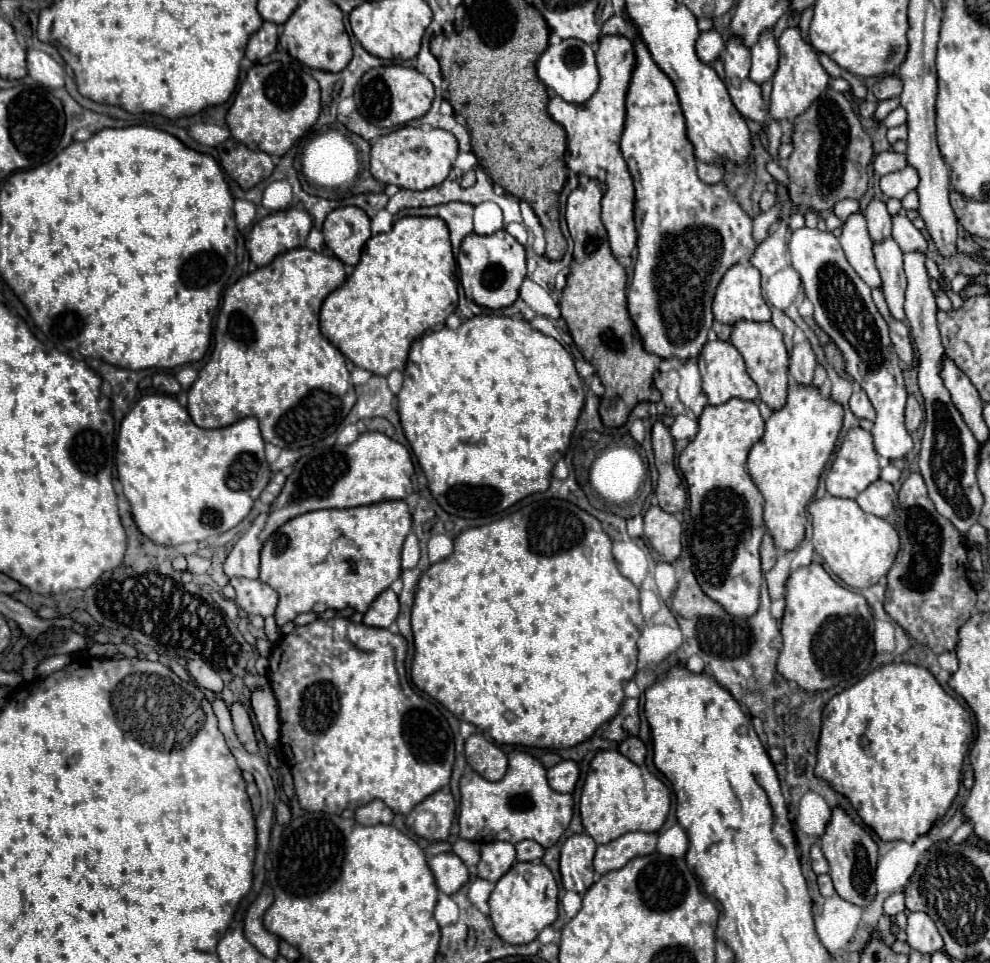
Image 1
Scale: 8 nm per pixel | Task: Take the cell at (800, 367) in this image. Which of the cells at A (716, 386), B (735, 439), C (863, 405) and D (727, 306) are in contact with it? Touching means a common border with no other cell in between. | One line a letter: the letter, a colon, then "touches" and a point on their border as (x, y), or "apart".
A: apart
B: apart
C: apart
D: apart

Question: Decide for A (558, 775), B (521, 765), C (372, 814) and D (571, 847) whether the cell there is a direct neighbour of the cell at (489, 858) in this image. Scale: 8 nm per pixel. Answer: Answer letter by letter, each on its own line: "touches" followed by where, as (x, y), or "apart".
A: apart
B: touches (499, 840)
C: apart
D: apart

